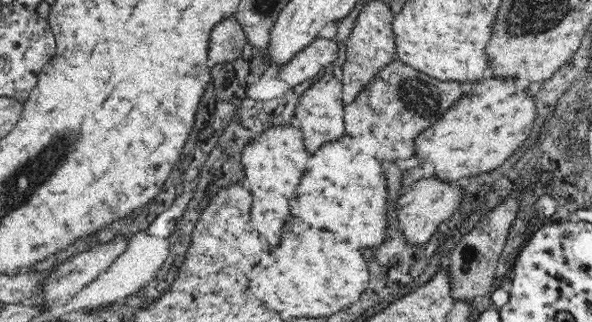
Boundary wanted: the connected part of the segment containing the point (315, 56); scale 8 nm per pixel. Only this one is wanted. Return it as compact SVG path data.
M318 38L302 52L298 52L288 64L278 67L278 78L286 81L291 87L298 86L320 70L328 67L338 58L338 44L332 39Z

